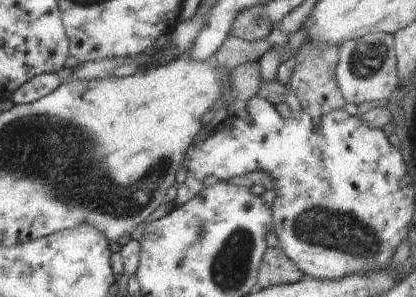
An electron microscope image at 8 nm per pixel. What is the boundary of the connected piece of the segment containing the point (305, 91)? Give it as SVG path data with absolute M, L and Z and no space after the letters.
M304 42L302 47L294 53L295 67L292 74L291 89L300 102L302 110L314 119L331 111L343 110L346 100L336 82L336 66L338 63L338 45L327 46L323 50L315 50L315 46L307 46Z

